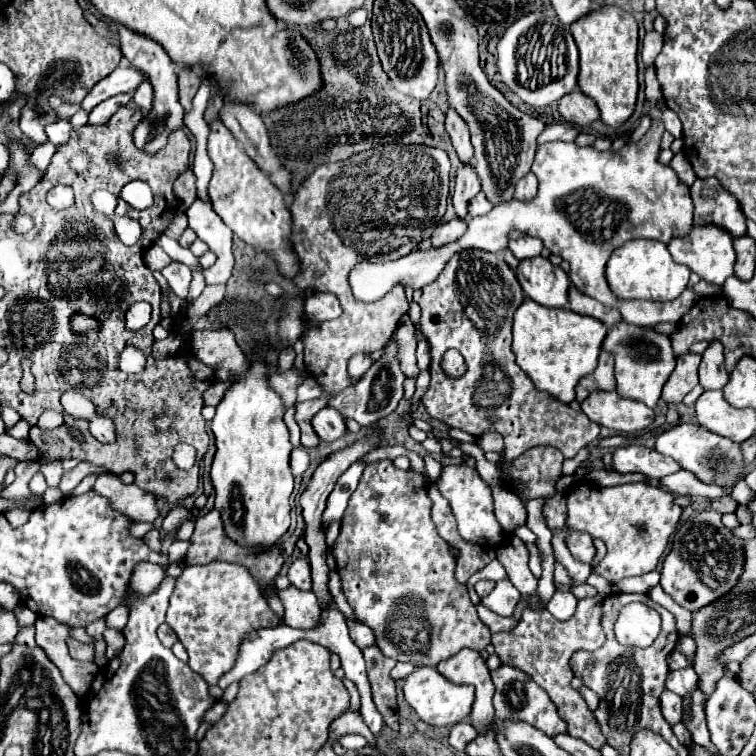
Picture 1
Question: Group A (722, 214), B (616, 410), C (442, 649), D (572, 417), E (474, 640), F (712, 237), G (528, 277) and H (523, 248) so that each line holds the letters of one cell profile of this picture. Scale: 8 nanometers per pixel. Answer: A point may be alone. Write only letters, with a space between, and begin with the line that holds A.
A
B
C E
D
F
G
H

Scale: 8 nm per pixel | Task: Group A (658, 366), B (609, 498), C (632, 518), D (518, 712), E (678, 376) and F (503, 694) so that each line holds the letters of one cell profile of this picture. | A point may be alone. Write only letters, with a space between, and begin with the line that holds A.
A
B C
D F
E

